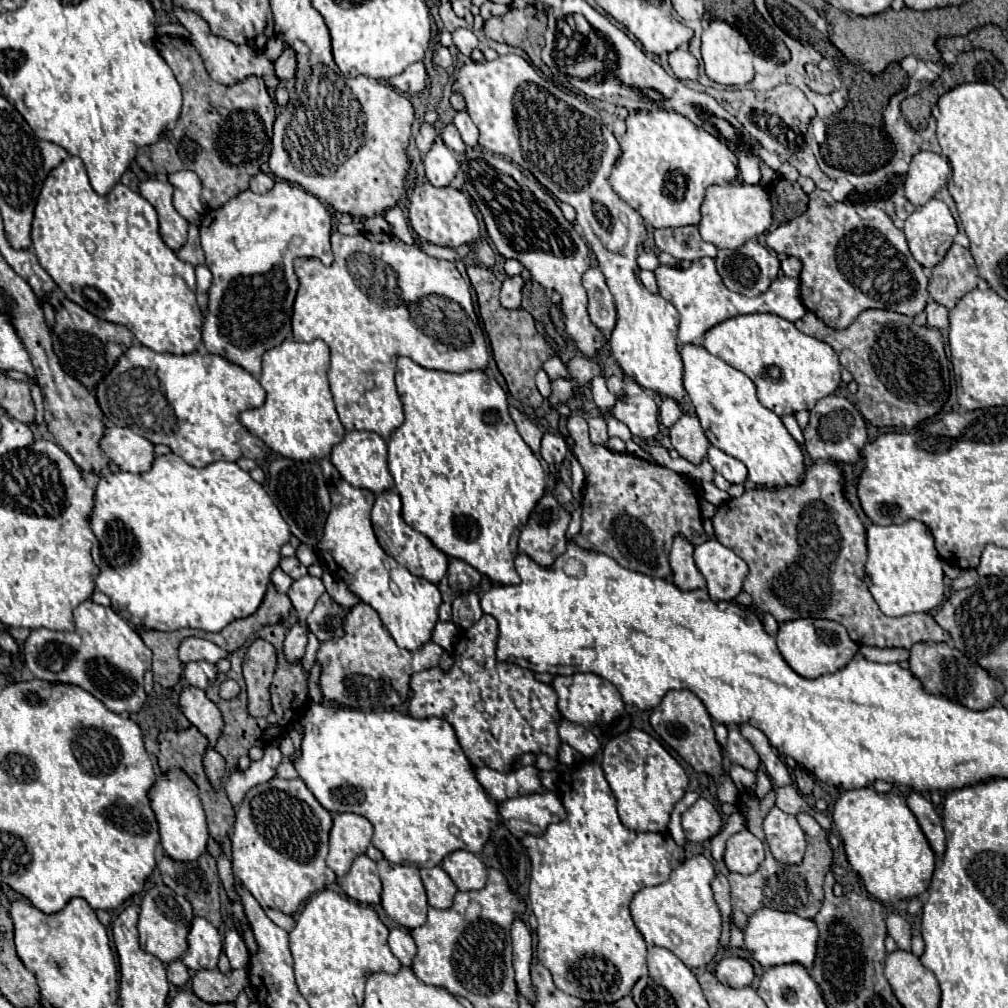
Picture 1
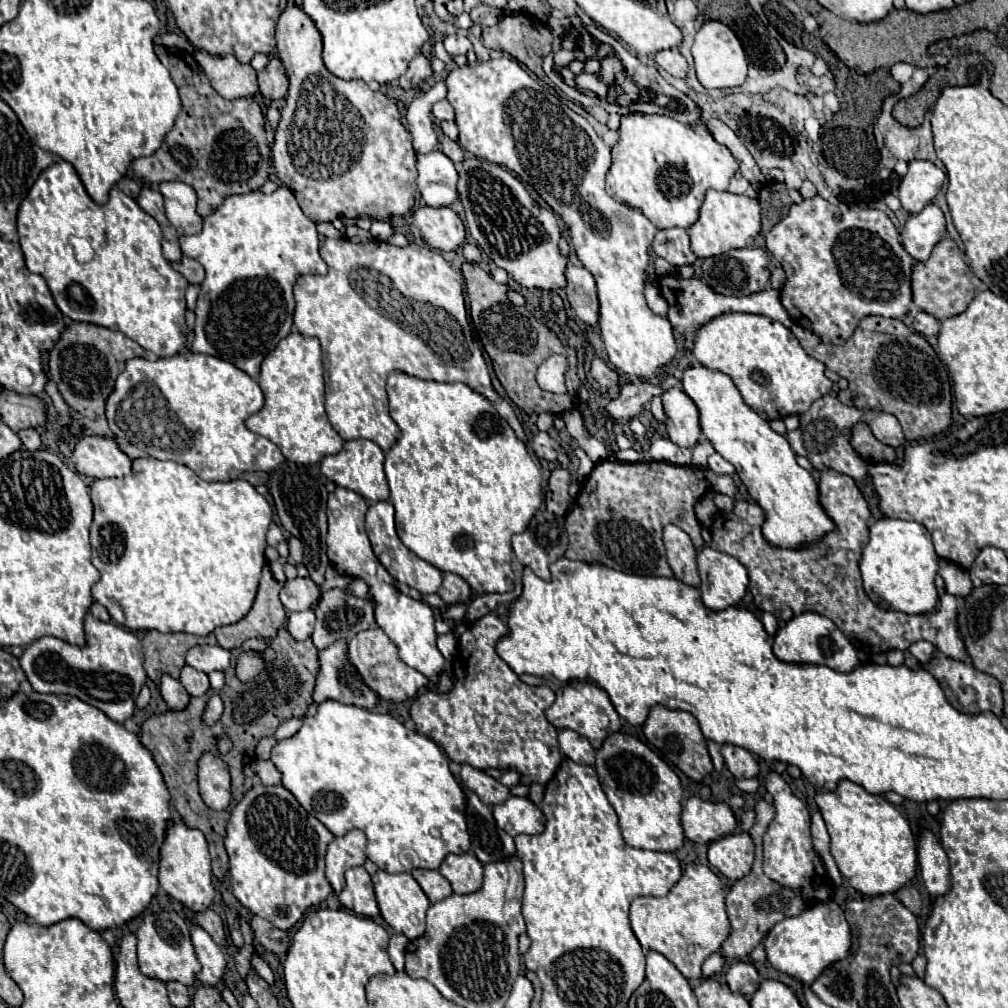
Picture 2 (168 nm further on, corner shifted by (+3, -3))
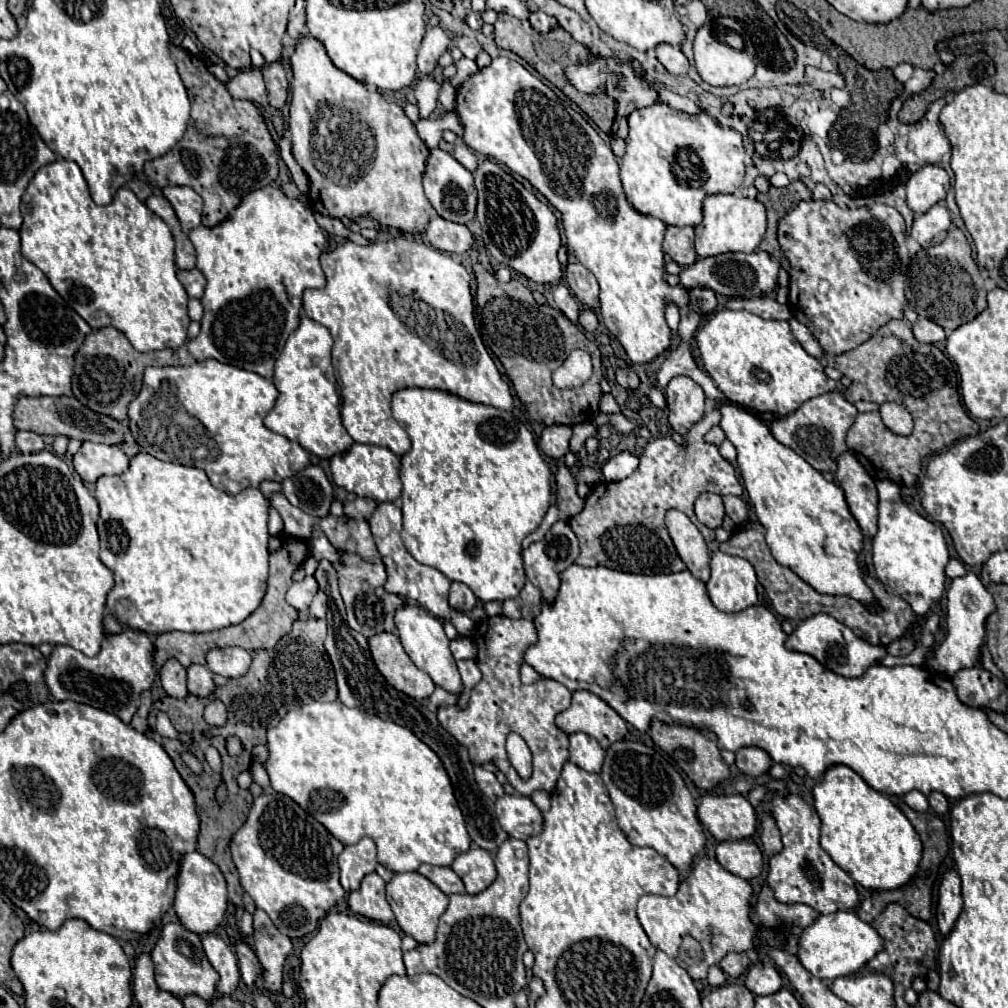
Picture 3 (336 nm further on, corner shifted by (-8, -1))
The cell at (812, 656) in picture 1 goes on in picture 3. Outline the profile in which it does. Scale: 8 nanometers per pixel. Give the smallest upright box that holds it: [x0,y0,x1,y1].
[786,613,886,677]

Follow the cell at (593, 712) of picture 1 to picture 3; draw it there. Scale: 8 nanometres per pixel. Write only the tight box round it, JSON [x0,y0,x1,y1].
[556,691,628,749]

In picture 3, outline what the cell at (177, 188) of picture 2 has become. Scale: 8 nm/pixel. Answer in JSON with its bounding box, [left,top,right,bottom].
[162,187,202,233]

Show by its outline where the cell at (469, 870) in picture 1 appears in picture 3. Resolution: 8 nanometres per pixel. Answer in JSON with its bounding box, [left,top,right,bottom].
[452,845,496,895]

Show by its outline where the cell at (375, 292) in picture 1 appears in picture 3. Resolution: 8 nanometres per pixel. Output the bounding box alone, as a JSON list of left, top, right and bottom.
[304,235,514,455]

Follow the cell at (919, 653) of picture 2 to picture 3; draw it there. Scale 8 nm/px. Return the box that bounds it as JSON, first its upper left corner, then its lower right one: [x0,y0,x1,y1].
[928,571,994,677]

